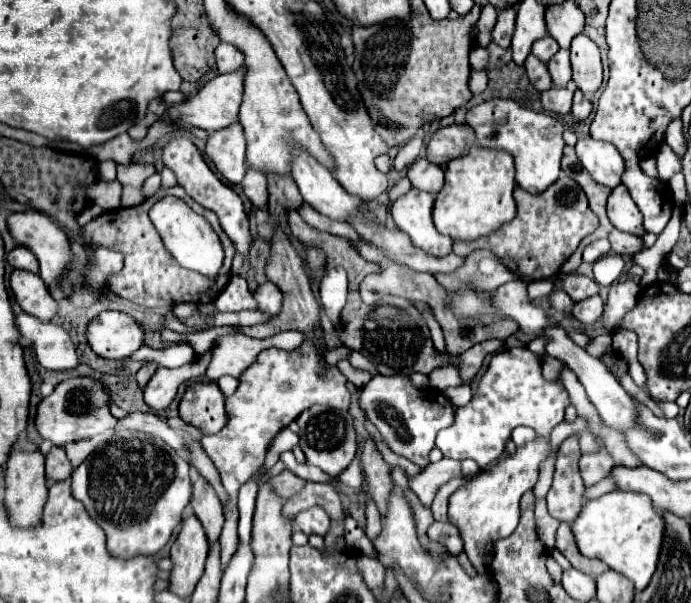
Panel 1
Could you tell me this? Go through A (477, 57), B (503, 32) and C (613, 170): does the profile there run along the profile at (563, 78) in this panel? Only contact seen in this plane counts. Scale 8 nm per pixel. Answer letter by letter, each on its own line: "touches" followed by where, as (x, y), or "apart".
A: apart
B: apart
C: apart

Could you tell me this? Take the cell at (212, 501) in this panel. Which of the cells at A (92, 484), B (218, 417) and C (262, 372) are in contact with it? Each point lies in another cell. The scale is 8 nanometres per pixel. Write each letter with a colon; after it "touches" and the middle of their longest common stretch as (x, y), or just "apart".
A: touches (191, 495)
B: apart
C: touches (223, 524)

